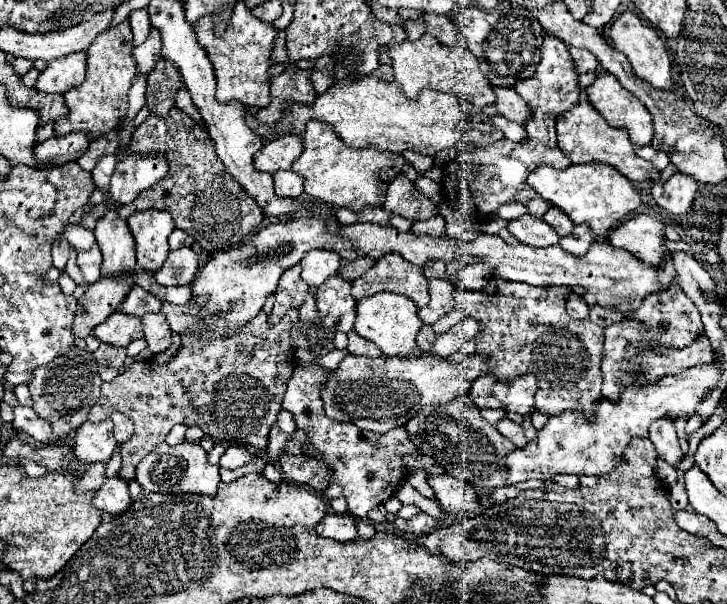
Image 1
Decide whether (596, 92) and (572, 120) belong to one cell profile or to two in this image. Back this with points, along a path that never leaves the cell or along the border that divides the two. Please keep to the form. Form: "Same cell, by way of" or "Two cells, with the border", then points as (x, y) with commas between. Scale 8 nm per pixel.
Two cells, with the border (597, 77), (586, 88), (586, 100), (604, 117), (604, 120), (612, 128), (628, 130), (630, 140), (635, 145)

